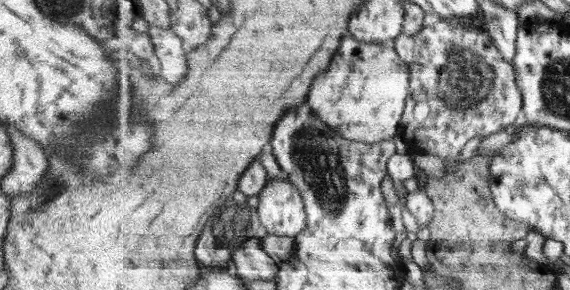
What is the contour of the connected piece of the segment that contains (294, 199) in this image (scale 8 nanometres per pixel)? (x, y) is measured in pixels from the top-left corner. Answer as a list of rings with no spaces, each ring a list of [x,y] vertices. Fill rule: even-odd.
[[[287,177],[269,178],[257,207],[268,234],[295,238],[307,228],[308,212],[302,194]]]

